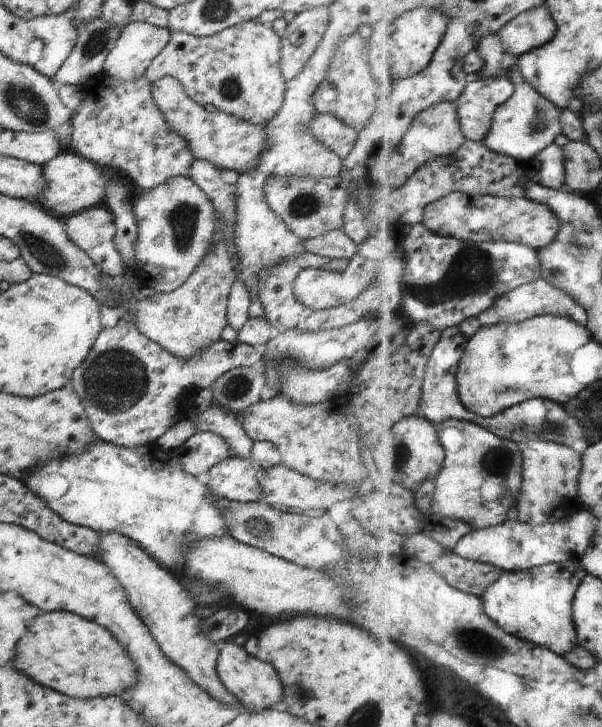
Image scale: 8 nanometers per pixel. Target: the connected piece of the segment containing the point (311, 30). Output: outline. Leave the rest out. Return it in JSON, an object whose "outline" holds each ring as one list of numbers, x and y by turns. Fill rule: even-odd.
{"outline":[[326,6,310,8,296,15,281,38,281,73,286,82,296,78,326,32,330,13]]}

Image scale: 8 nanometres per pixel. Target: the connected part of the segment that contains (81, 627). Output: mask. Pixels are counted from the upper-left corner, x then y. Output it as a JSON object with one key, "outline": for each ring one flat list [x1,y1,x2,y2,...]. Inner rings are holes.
{"outline":[[64,611,48,614,41,612,36,616,26,628,24,636,16,642,16,658,10,664,26,674,30,680,72,698,121,697,136,684,136,666,126,650,118,644,118,640,96,622]]}

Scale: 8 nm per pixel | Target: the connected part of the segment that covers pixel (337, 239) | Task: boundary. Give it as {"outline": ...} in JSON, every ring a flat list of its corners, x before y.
{"outline":[[342,229,302,240,302,244,306,251,331,259,349,259,359,251,357,245,342,232]]}

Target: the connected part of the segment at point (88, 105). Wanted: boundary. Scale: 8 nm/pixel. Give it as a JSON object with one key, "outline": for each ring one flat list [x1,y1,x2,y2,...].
{"outline":[[100,74,85,86,82,104,70,118,70,150,97,166,122,174,131,185,146,190,170,178,188,177,195,161,190,146,166,124,152,100,152,83,145,76,124,82]]}

